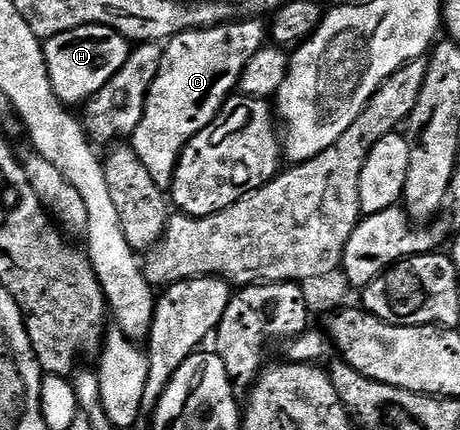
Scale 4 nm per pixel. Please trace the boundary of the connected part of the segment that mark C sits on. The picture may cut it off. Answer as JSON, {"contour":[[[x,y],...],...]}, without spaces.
{"contour":[[[238,17],[219,27],[185,31],[163,46],[160,73],[144,105],[144,117],[136,125],[132,146],[136,157],[144,161],[152,181],[164,193],[169,192],[182,151],[220,113],[226,100],[238,91],[244,65],[263,47],[268,27],[258,17]]]}

